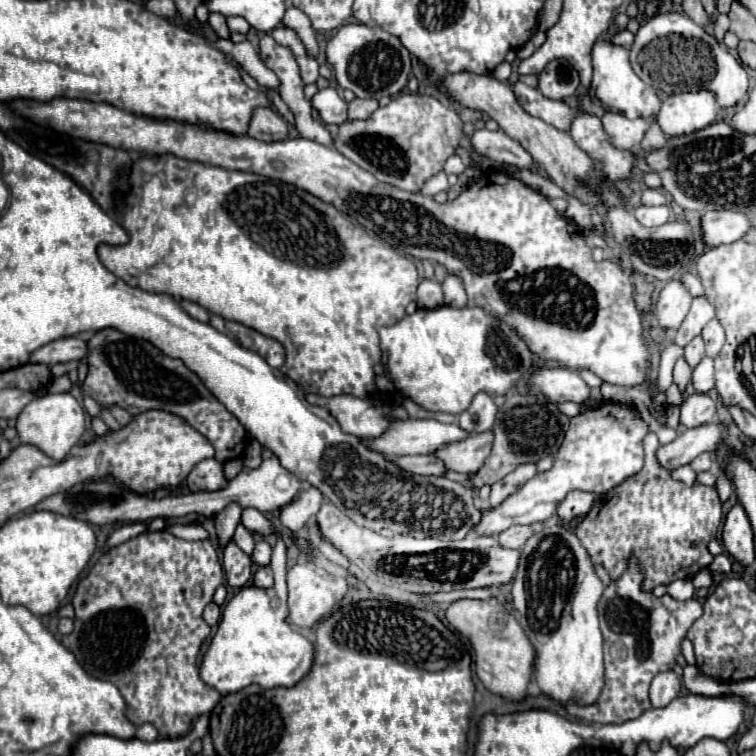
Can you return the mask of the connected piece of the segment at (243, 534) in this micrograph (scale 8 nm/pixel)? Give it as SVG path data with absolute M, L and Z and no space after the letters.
M239 524L237 530L235 530L235 536L233 536L233 542L245 552L245 554L251 554L253 552L253 546L255 546L255 540L253 540L253 534L243 526Z

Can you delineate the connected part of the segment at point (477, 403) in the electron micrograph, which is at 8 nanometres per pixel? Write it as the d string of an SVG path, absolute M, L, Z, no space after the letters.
M479 392L473 400L473 404L459 414L459 426L469 434L481 434L493 428L493 420L497 414L497 406L493 404L493 398L485 392Z

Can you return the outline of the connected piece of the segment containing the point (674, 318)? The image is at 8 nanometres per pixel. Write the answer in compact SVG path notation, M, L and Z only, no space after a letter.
M681 280L667 282L655 302L655 316L659 326L665 330L677 330L689 312L691 300L693 296L681 284Z

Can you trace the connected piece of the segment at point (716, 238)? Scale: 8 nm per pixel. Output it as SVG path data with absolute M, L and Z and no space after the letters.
M735 210L705 212L701 222L703 222L703 240L707 246L733 244L753 228L751 218Z

